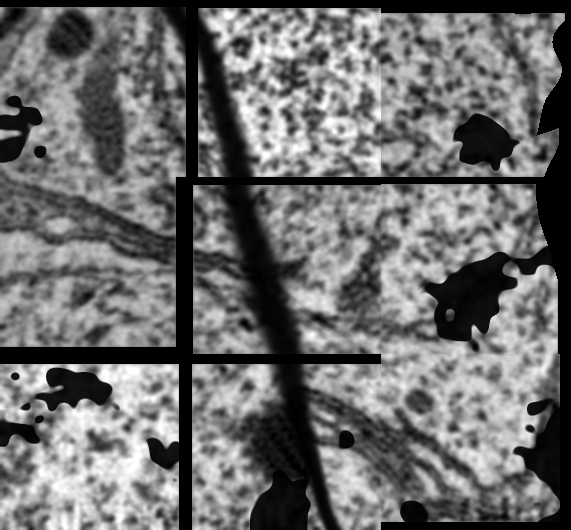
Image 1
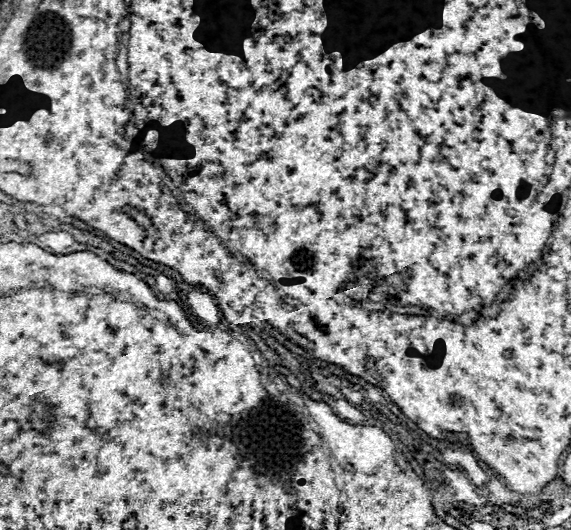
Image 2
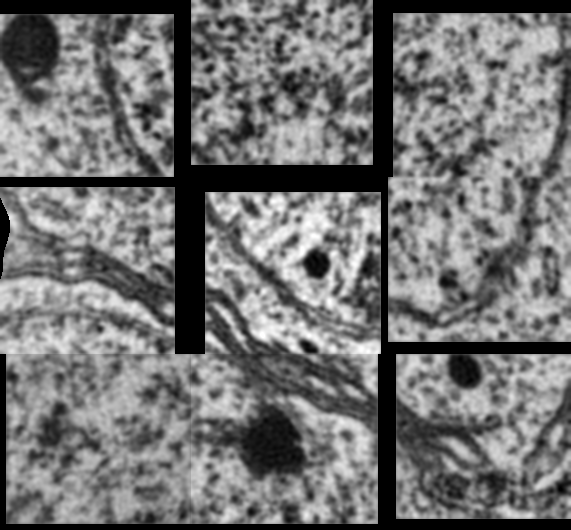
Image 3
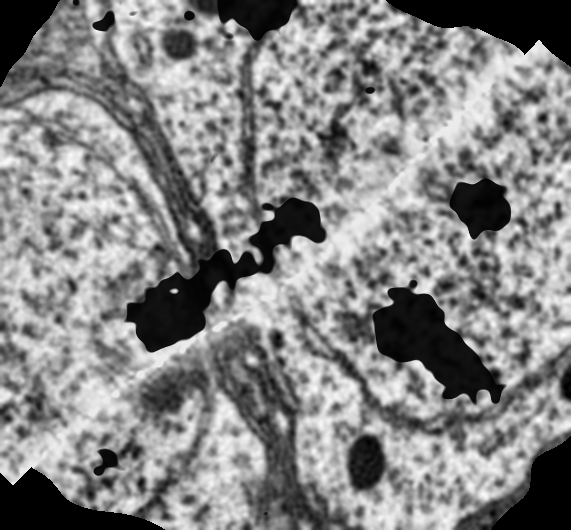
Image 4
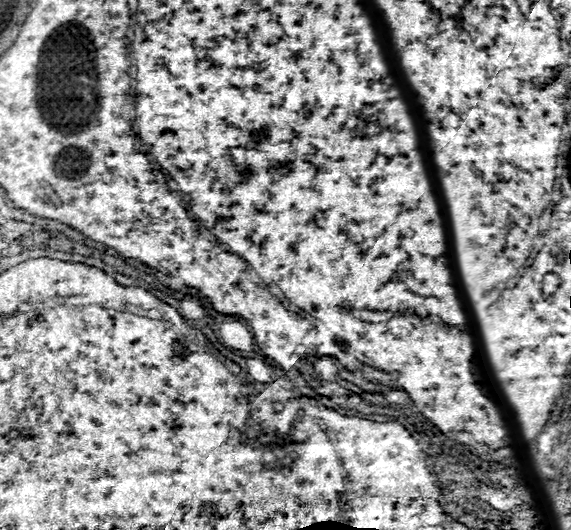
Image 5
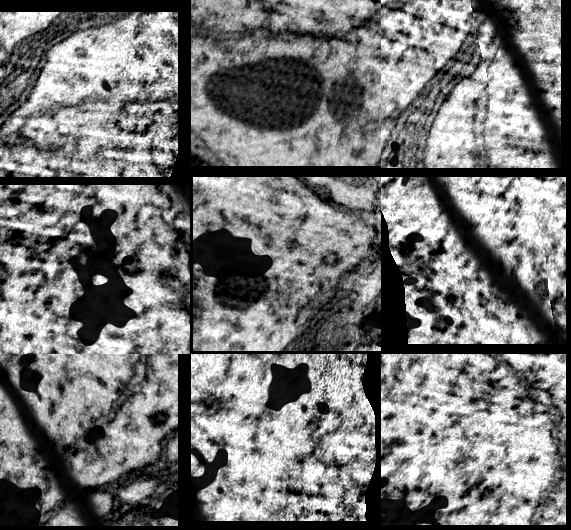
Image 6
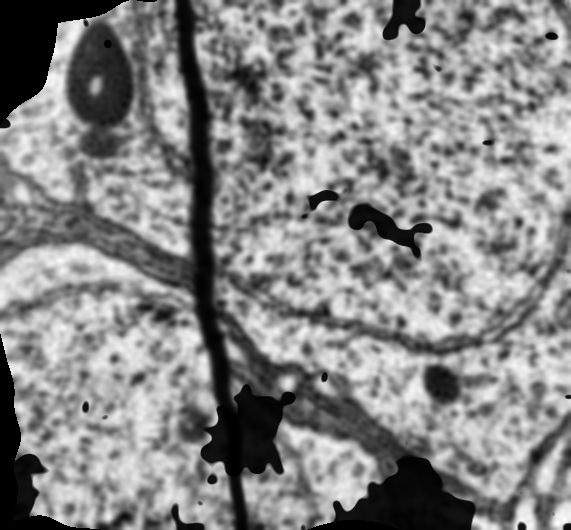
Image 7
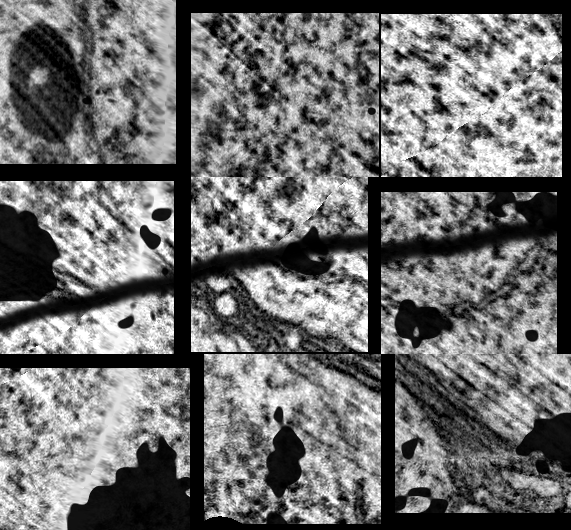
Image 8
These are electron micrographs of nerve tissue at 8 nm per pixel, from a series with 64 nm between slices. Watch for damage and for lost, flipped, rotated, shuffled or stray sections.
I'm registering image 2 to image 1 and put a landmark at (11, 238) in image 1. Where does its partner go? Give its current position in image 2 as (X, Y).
(13, 250)

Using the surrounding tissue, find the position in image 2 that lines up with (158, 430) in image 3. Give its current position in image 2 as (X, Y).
(152, 420)

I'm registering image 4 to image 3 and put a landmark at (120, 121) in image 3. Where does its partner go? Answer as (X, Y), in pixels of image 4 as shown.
(257, 56)

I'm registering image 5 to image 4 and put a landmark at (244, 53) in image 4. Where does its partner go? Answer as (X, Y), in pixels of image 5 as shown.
(131, 131)

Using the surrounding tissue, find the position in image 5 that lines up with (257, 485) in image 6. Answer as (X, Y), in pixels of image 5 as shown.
(105, 494)

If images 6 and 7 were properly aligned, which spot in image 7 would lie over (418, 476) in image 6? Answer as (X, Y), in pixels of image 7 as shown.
(412, 211)

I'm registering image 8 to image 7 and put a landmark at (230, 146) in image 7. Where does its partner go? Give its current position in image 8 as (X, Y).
(232, 161)

